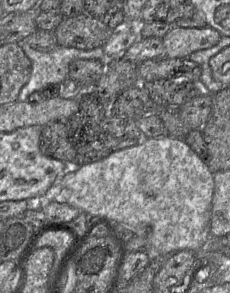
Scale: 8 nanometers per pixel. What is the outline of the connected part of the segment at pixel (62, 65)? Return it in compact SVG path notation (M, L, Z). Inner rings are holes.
M23 41L18 43L31 61L31 74L18 95L18 101L27 101L30 94L49 85L59 85L68 77L70 64L78 59L107 61L102 47L81 50L56 46L49 51L39 51Z

